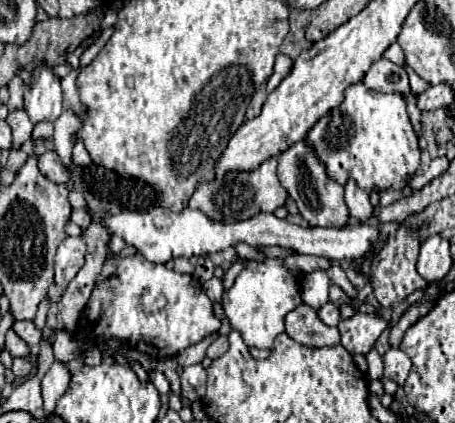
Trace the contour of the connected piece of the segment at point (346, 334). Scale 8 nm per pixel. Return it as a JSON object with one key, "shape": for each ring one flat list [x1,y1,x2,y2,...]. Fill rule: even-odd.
{"shape":[[357,311,351,319,343,319,337,327,341,333,341,345,351,355,367,355,381,331,387,327,387,321,377,315]]}

